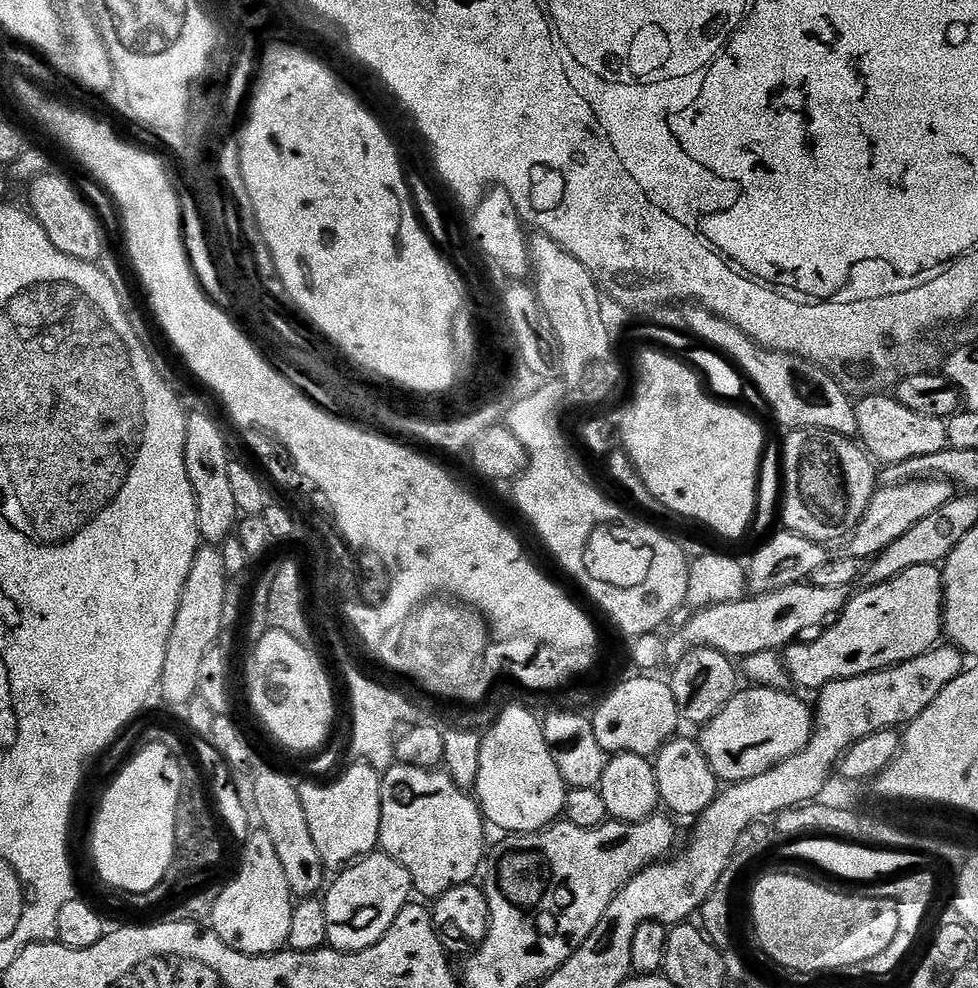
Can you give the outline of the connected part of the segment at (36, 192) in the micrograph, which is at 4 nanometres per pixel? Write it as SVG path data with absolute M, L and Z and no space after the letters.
M45 174L32 181L32 205L30 211L38 223L44 227L50 242L62 254L70 254L79 260L89 262L99 261L99 256L104 252L104 232L92 213L92 208L76 193L76 188L64 176Z

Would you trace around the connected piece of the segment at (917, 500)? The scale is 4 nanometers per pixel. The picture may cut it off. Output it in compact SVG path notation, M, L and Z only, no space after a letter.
M933 478L931 480L906 480L902 484L889 484L877 487L875 494L872 495L870 506L866 514L860 520L860 525L850 537L851 555L861 558L875 558L886 550L910 526L918 526L922 518L934 514L934 510L939 510L941 506L946 506L954 495L954 485L943 478Z

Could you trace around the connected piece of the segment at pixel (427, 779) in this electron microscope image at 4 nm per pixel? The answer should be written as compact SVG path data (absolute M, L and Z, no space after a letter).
M395 763L380 781L382 818L380 843L383 855L397 860L412 879L412 887L429 898L446 894L454 886L471 884L486 860L486 821L479 803L459 788L440 768L419 768Z

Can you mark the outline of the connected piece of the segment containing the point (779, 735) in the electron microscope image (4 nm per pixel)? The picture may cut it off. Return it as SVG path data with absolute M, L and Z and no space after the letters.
M749 686L750 688L737 691L735 696L730 698L730 702L726 702L726 706L719 712L716 717L713 718L710 723L703 725L699 729L700 736L698 735L698 743L702 751L706 754L706 762L710 762L710 766L714 770L717 781L727 782L728 784L737 784L743 780L749 780L750 778L758 778L758 774L766 774L766 770L770 770L774 766L778 766L782 762L786 762L786 758L790 758L794 754L798 754L806 745L810 742L812 737L812 729L814 727L814 712L804 700L799 700L798 697L792 693L792 690L785 690L782 688L769 688L759 686Z

